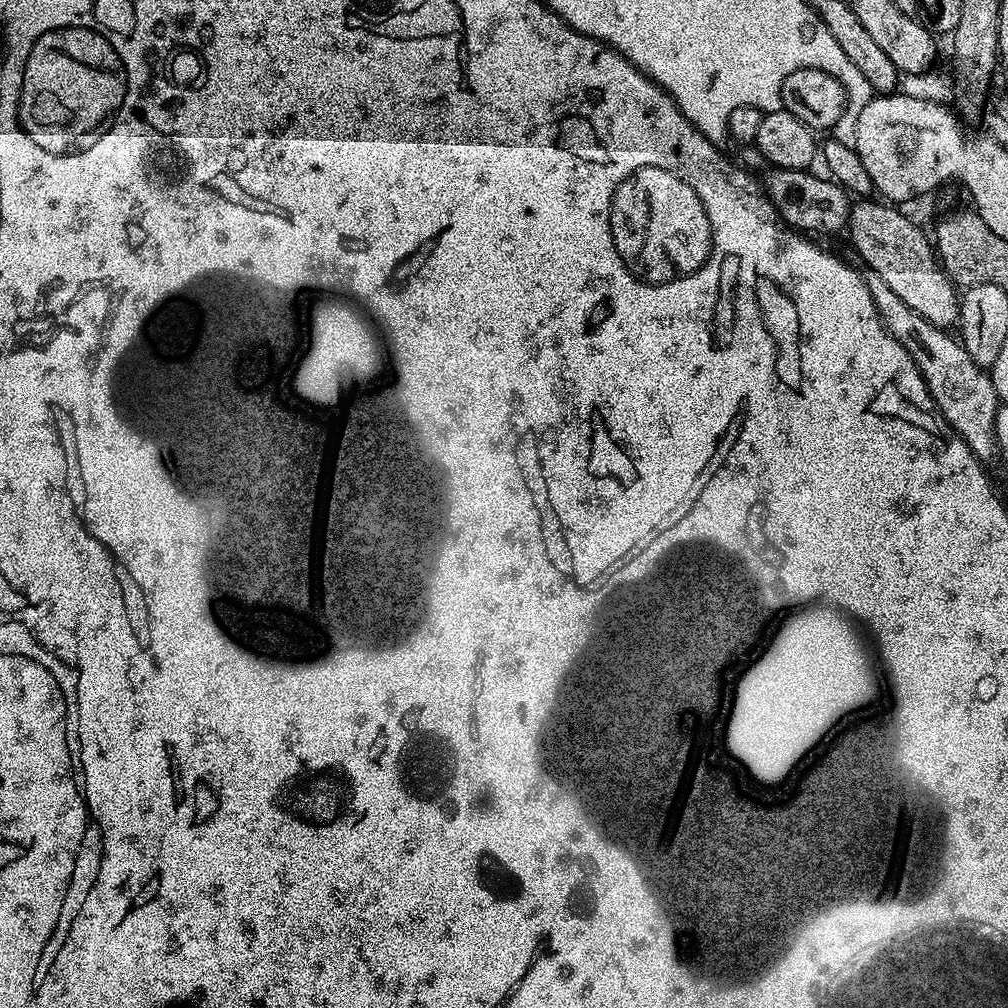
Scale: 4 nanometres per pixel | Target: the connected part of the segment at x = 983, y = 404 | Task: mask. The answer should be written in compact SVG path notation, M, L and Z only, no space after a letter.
M874 275L867 277L868 289L874 298L874 306L887 326L888 333L904 347L906 354L914 358L920 377L926 382L938 410L944 415L944 423L952 428L966 442L966 446L976 455L977 460L988 462L997 455L996 410L998 401L992 385L991 375L966 354L963 344L951 331L934 326L922 318L882 278Z

